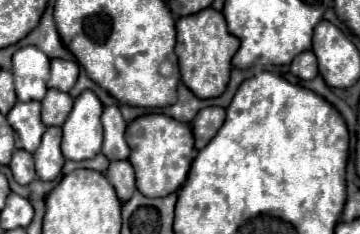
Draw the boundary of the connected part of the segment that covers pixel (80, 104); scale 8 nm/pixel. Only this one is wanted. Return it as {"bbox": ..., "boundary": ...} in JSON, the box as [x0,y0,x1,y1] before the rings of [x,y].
{"bbox":[61,91,103,161],"boundary":[[[83,91],[73,105],[65,125],[61,149],[71,161],[85,161],[101,151],[101,113],[103,105],[93,91]]]}

